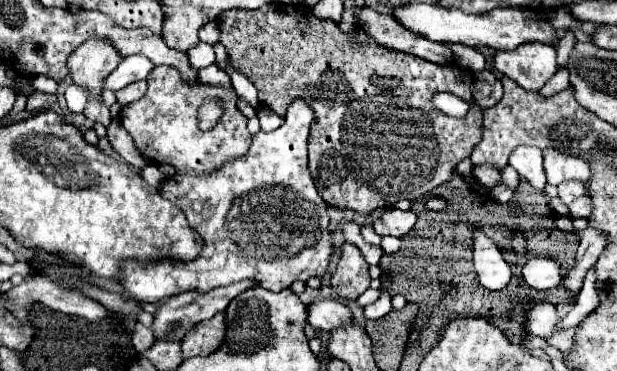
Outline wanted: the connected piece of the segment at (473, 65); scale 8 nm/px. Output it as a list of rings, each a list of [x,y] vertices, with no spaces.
[[[453,44],[453,54],[459,58],[459,64],[469,70],[469,72],[479,72],[485,68],[485,58],[481,52],[477,52],[475,48],[463,46],[463,44]]]

